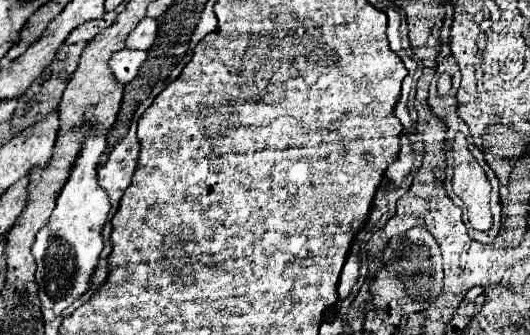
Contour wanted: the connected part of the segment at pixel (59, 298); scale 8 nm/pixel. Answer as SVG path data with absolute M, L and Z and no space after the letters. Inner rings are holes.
M89 132L89 138L83 140L83 150L73 166L71 178L61 190L49 222L41 228L41 232L37 232L35 244L31 248L37 264L35 282L39 286L37 296L41 302L41 310L51 310L55 316L63 316L63 312L89 290L91 276L99 264L99 256L105 246L101 232L111 206L107 192L97 184L97 162L103 150L105 138L97 138Z

